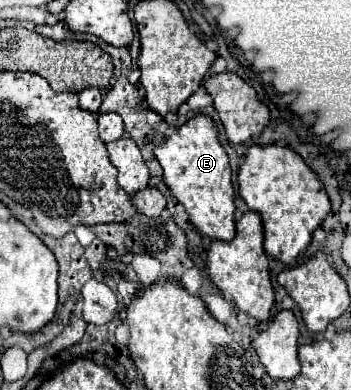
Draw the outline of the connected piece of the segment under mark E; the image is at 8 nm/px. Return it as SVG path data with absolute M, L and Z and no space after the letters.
M197 114L165 138L155 150L155 158L163 168L163 180L173 196L185 206L191 224L213 240L235 238L235 190L231 182L231 166L227 152L219 144L217 130L209 116Z

